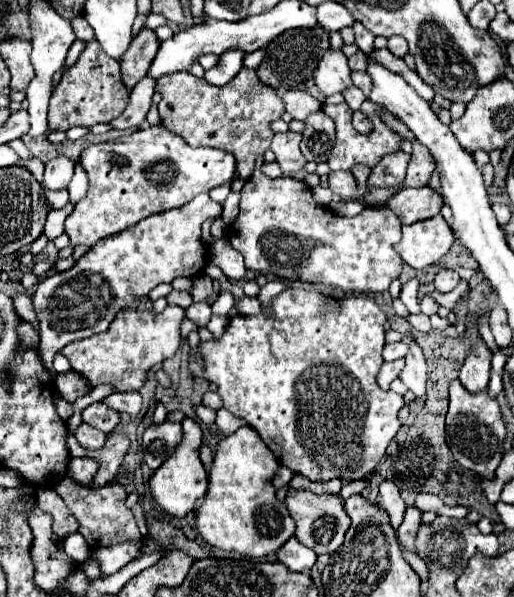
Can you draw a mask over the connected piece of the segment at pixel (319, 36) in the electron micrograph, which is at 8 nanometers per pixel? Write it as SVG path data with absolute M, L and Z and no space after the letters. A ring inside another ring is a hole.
M289 29L275 37L265 51L263 63L257 69L257 77L263 85L273 89L295 89L313 77L313 71L321 55L329 49L329 33L325 29Z

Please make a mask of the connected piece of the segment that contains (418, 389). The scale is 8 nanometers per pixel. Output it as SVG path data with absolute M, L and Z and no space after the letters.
M405 337L403 341L409 347L409 351L405 355L405 367L401 369L399 379L409 387L409 391L413 391L417 397L421 397L421 395L425 395L425 381L427 381L425 357L413 337Z

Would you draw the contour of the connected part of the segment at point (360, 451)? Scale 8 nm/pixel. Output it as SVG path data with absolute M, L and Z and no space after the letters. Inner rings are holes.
M291 287L291 289L279 293L273 299L271 313L261 311L259 315L249 315L249 317L233 315L229 319L229 325L225 327L225 333L223 333L221 339L199 343L199 355L201 355L203 363L189 357L187 369L189 369L191 377L201 377L201 379L207 379L207 381L213 381L213 383L219 385L217 393L223 399L223 407L227 411L231 411L235 417L245 419L259 433L259 437L273 451L273 455L279 459L281 465L289 467L295 473L303 473L305 477L313 479L313 481L329 481L329 479L355 481L355 479L365 479L375 469L375 465L383 459L389 441L395 437L395 433L401 427L401 421L397 419L397 413L403 407L403 397L393 393L391 389L389 391L379 389L379 385L375 381L377 371L383 365L383 357L381 357L383 345L385 345L385 329L383 329L383 325L387 321L383 309L371 297L365 297L365 295L351 295L351 297L339 299L339 307L335 311L325 311L325 303L327 303L327 295L319 293L317 289Z

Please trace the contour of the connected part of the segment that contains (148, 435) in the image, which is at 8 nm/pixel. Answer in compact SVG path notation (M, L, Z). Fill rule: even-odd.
M163 423L163 425L151 425L143 433L143 459L149 465L149 469L159 469L163 461L173 455L177 443L181 441L181 423Z

